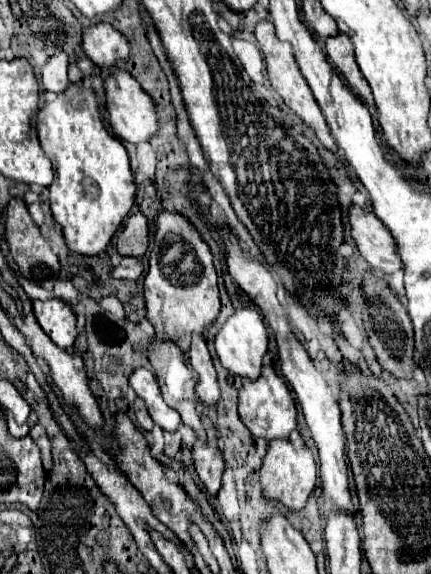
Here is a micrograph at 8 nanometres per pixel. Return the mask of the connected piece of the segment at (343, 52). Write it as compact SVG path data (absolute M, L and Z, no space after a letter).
M342 34L326 40L326 56L328 56L330 64L338 70L338 74L344 76L350 90L362 102L372 104L372 90L354 60L354 48L350 48L350 40L346 40L346 36L342 36Z

